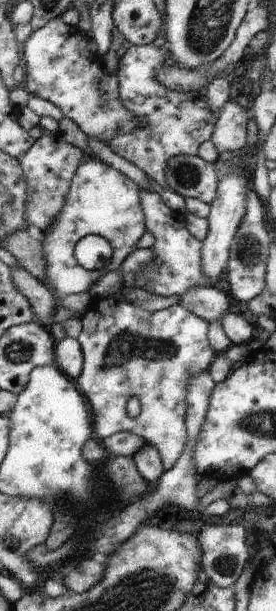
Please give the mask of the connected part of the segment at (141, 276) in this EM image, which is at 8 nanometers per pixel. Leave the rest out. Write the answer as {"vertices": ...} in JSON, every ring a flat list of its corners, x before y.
{"vertices":[[140,188,139,198,146,229,154,235,154,244,150,248,153,251,153,260,135,275,135,287,154,295,179,296,191,287,209,286,201,266,202,242,188,231,184,219,176,210,168,207,154,190]]}

